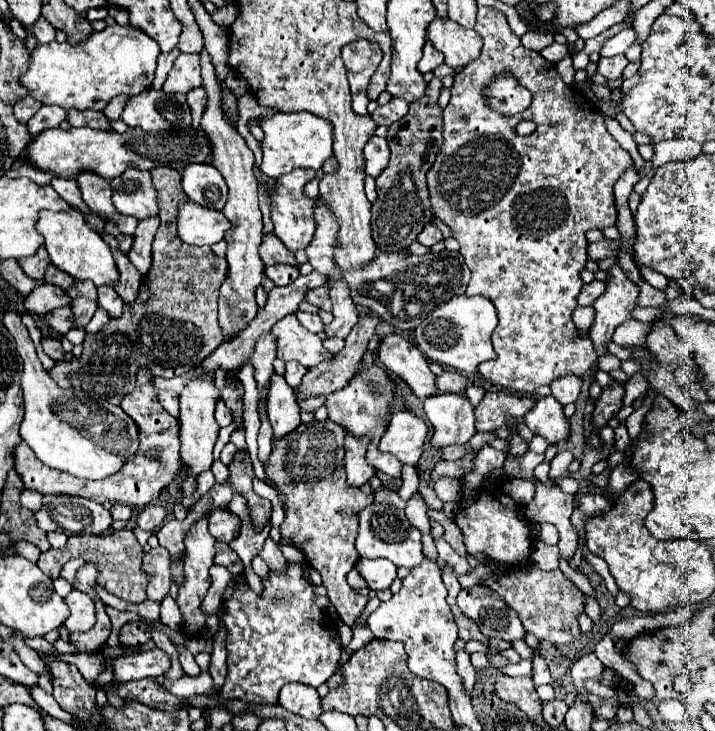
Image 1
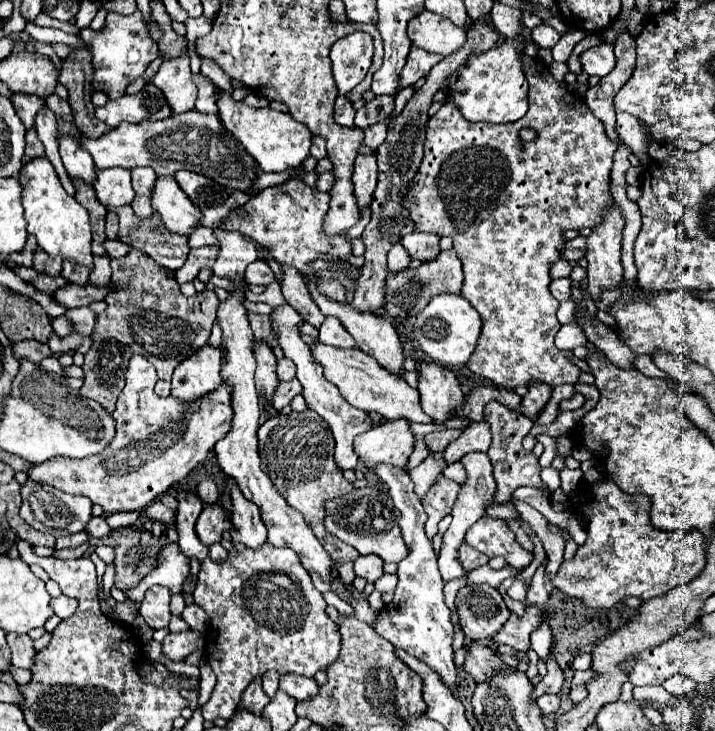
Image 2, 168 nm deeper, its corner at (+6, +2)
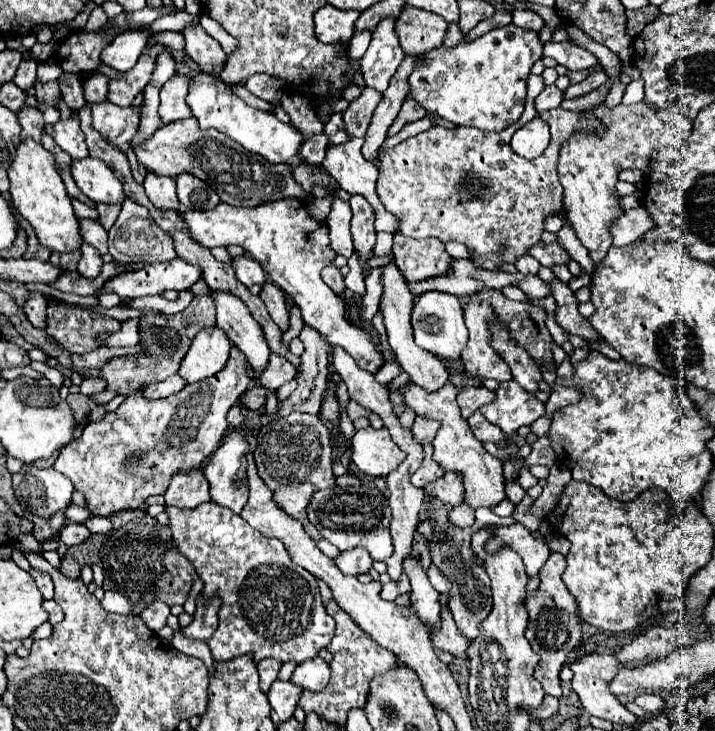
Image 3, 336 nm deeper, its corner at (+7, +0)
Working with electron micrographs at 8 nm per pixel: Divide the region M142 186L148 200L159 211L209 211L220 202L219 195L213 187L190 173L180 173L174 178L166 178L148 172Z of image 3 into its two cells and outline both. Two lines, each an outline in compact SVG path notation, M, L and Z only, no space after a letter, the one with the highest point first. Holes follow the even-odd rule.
M148 172L143 182L148 200L159 211L180 210L176 193L176 179Z
M180 173L174 179L176 179L176 193L181 213L189 210L209 211L219 205L218 193L205 181L190 173Z

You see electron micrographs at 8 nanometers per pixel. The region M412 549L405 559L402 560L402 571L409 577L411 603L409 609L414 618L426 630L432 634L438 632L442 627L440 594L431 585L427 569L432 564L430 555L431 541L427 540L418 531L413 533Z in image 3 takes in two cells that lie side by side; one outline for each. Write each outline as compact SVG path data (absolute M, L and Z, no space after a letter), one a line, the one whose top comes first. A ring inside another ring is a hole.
M415 531L413 534L414 541L411 545L412 549L410 552L412 555L415 555L415 557L421 559L423 571L426 573L427 569L429 569L429 565L432 564L432 556L430 555L431 541L419 534L418 531Z
M411 552L402 560L402 571L409 577L411 603L409 609L414 618L432 634L442 627L440 594L431 585L429 576L423 571L421 559Z

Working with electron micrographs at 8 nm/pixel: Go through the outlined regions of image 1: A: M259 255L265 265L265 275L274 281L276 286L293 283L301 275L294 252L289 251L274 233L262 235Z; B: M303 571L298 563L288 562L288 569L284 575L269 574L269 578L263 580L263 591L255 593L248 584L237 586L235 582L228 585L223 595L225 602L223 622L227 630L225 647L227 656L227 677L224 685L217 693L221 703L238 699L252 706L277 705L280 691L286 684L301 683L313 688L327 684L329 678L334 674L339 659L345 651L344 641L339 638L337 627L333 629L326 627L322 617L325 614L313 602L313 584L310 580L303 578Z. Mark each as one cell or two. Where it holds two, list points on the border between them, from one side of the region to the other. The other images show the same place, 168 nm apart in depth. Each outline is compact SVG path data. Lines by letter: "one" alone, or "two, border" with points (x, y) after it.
A: two, border (265, 266), (284, 262), (291, 263), (297, 268)
B: one

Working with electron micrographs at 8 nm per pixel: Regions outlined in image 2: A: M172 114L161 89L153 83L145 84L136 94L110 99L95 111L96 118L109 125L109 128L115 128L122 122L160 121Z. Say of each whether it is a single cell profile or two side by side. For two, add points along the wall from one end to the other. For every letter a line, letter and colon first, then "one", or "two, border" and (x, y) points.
A: one

